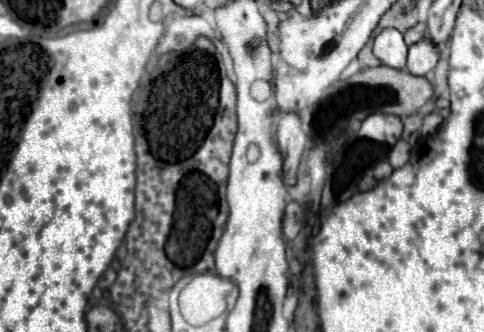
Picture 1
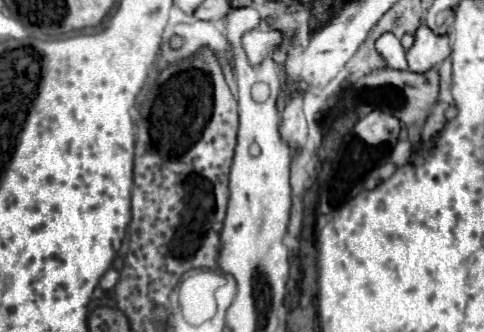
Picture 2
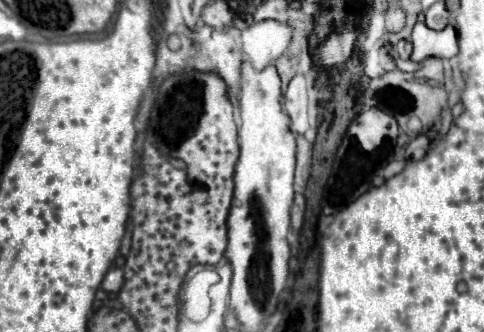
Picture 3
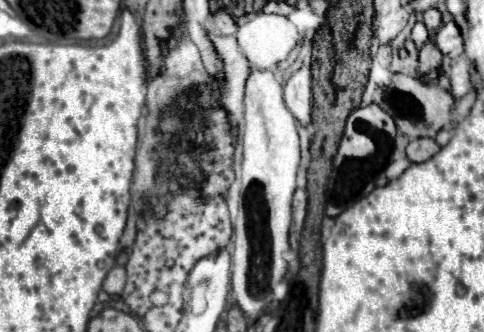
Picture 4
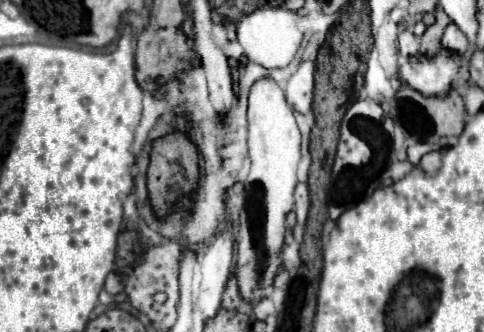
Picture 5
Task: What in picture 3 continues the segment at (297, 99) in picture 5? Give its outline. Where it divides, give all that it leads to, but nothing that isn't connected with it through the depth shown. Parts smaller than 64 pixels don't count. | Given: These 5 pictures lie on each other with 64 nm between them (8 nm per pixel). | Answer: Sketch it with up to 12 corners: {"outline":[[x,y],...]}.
{"outline":[[294,76],[284,94],[292,132],[308,130],[306,78]]}

